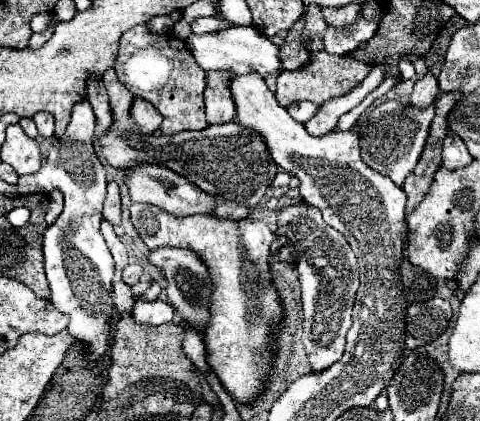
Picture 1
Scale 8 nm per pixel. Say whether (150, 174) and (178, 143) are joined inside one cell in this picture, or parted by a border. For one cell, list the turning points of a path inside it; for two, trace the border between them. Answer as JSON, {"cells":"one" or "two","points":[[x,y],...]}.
{"cells":"two","points":[[127,170],[130,167],[141,164],[161,165],[183,175],[188,181],[202,189],[202,191],[217,196]]}

